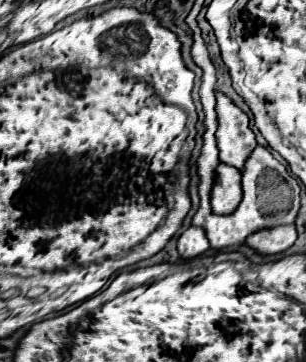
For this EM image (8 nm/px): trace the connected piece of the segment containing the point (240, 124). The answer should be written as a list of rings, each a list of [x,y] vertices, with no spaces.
[[[217,91],[217,113],[219,113],[219,159],[225,165],[231,165],[243,171],[247,157],[251,157],[251,149],[255,149],[257,139],[249,129],[249,117],[233,105],[229,97]]]

